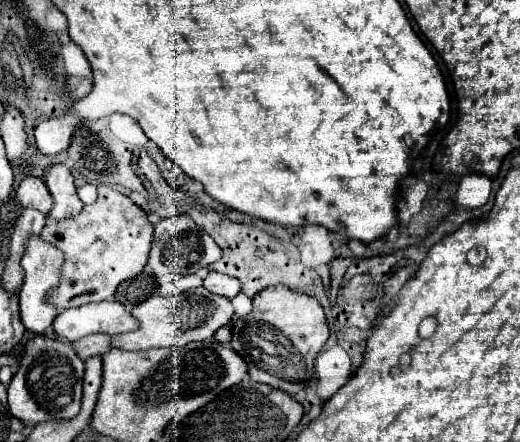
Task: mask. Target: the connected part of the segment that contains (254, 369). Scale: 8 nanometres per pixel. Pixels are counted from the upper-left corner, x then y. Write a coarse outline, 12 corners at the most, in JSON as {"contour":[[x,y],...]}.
{"contour":[[268,286],[232,320],[254,382],[296,394],[296,362],[330,330],[322,306]]}

